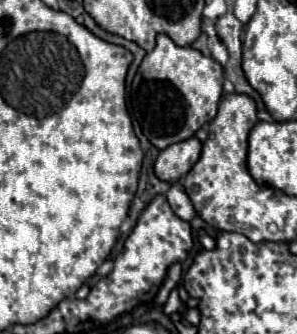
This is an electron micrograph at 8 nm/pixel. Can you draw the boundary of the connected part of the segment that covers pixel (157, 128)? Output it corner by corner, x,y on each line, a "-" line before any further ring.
158,34
156,36
156,46
150,50
132,82
130,88
130,108
132,116
136,116
138,124
142,126
144,136
158,148
164,150
168,144
176,144
180,140
188,140
190,136
196,134
196,130
216,116
218,100
222,96
222,82
224,82
224,68
210,56
204,56
202,52
194,50
192,46
176,46
170,36

